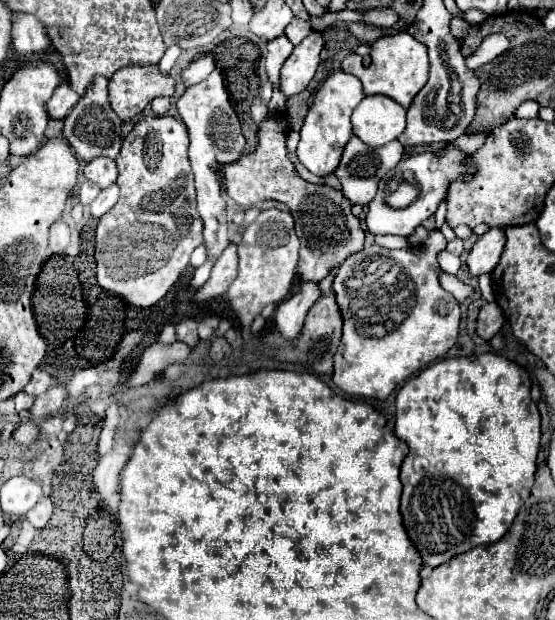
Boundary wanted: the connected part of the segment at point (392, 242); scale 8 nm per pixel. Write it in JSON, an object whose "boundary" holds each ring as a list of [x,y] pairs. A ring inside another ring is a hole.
{"boundary":[[[380,236],[380,238],[376,238],[376,244],[384,246],[384,248],[410,248],[408,240],[400,238],[400,236]]]}

